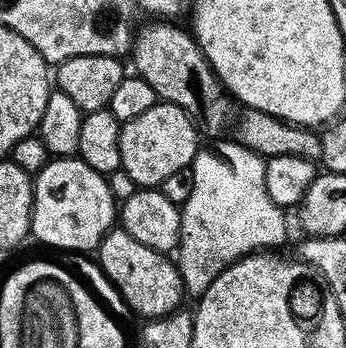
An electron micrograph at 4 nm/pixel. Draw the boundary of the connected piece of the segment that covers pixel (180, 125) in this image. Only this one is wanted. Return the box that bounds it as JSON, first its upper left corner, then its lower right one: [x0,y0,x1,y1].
[120,102,202,189]

